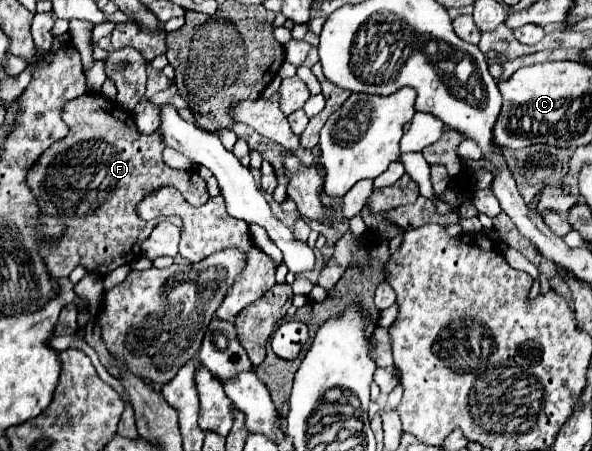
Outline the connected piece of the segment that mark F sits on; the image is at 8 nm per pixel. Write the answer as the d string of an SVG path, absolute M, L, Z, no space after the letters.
M85 93L85 95L75 97L75 99L71 99L69 103L65 103L65 107L61 109L61 117L63 117L63 121L65 121L67 127L69 127L69 135L67 135L65 139L53 143L53 145L51 145L51 147L49 147L49 149L39 157L39 159L37 159L37 163L35 163L35 165L29 169L29 173L27 173L27 185L29 185L29 189L33 191L35 199L39 201L41 211L47 213L47 215L55 215L55 217L63 219L63 223L67 225L67 231L65 231L65 237L61 239L61 243L57 243L57 245L45 245L45 247L41 249L43 259L45 259L45 265L47 265L47 269L49 269L49 273L51 273L53 279L69 277L69 273L71 273L77 265L83 265L83 267L87 269L87 273L107 275L107 273L111 273L113 269L117 269L119 265L127 265L131 259L139 257L139 253L141 253L141 243L151 235L151 231L153 231L153 227L155 227L157 223L141 221L141 219L137 217L137 213L135 213L135 207L137 207L137 203L139 203L145 195L149 195L149 193L155 191L157 187L173 185L175 189L179 189L179 191L183 193L183 197L187 199L187 203L189 203L189 205L195 205L195 207L207 203L209 193L207 193L207 189L205 189L205 181L199 177L199 173L197 173L197 171L179 171L179 169L171 169L171 167L167 167L167 165L163 163L163 155L161 155L161 153L163 153L163 145L165 145L163 139L161 139L161 131L155 131L155 133L151 133L151 135L141 135L141 133L137 131L137 127L135 127L133 115L131 115L129 111L125 111L123 107L119 107L119 103L105 99L101 93Z

